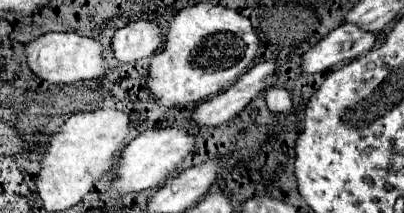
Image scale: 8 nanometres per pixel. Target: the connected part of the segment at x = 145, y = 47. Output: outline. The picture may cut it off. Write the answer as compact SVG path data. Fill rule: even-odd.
M155 20L131 22L111 38L111 54L119 64L151 58L163 46L161 28Z

